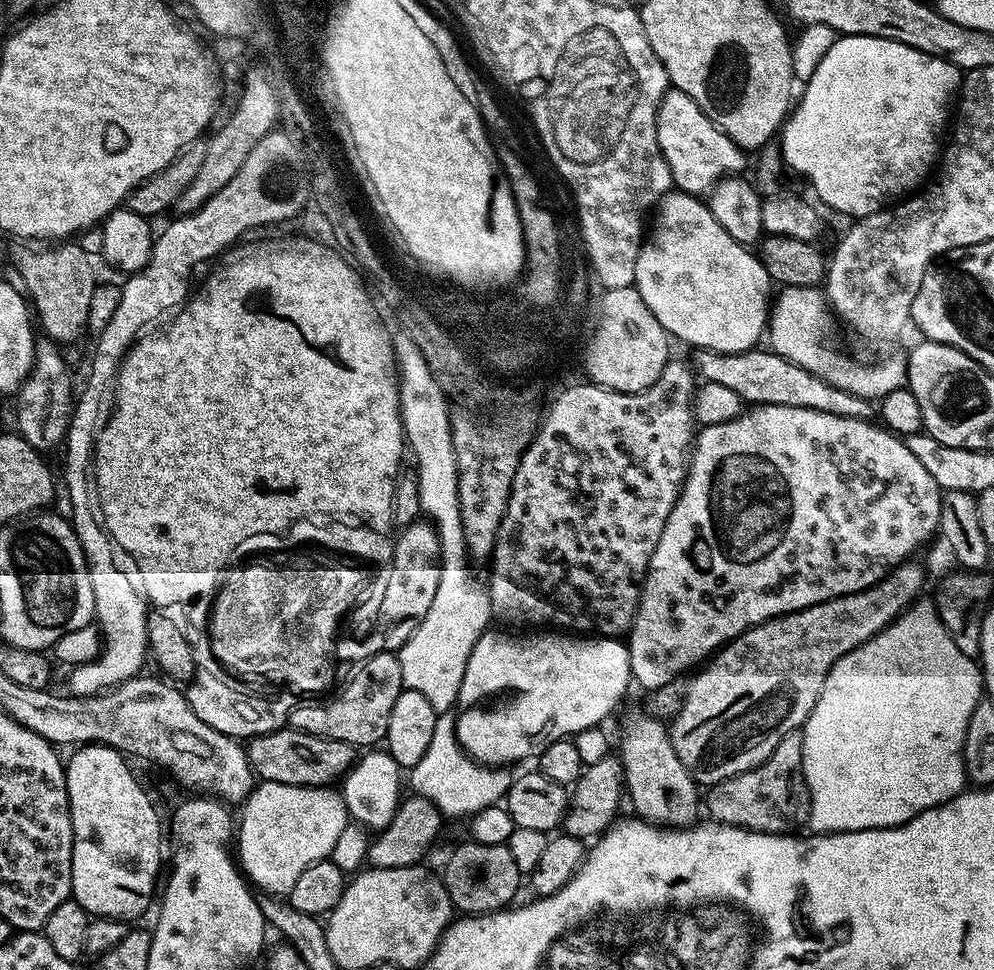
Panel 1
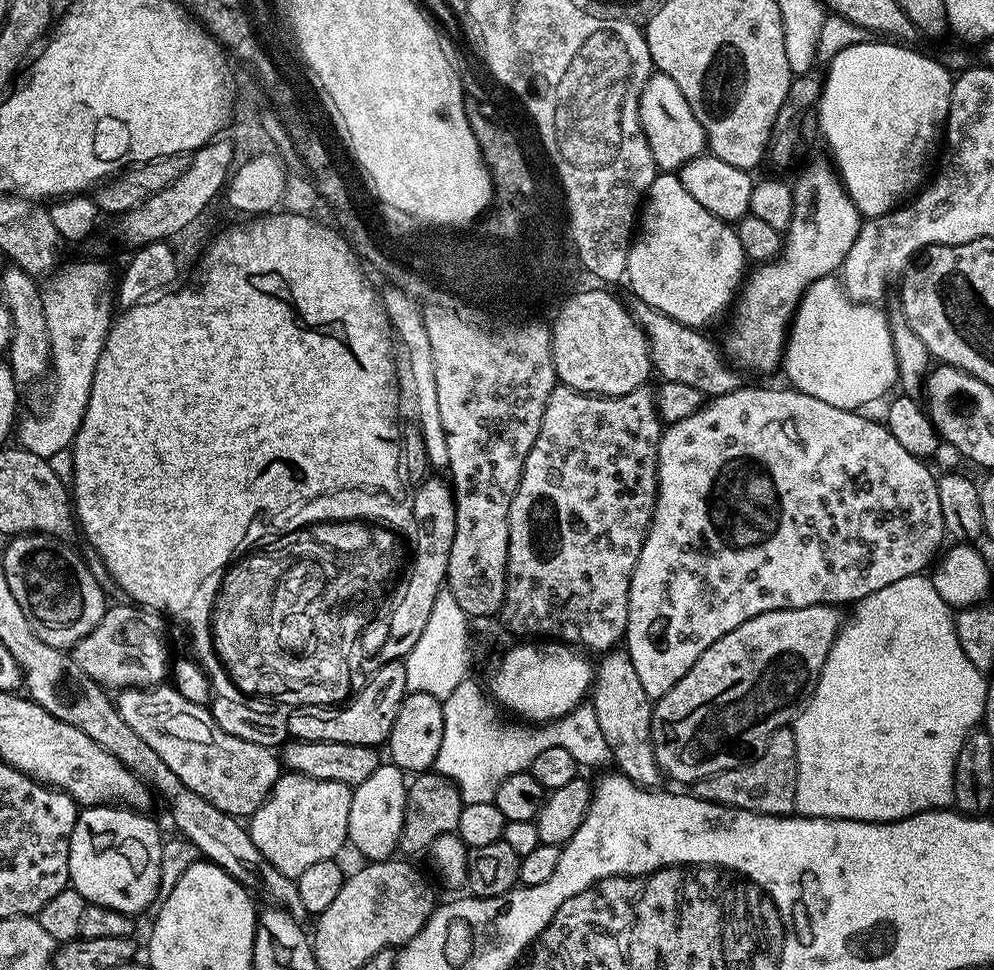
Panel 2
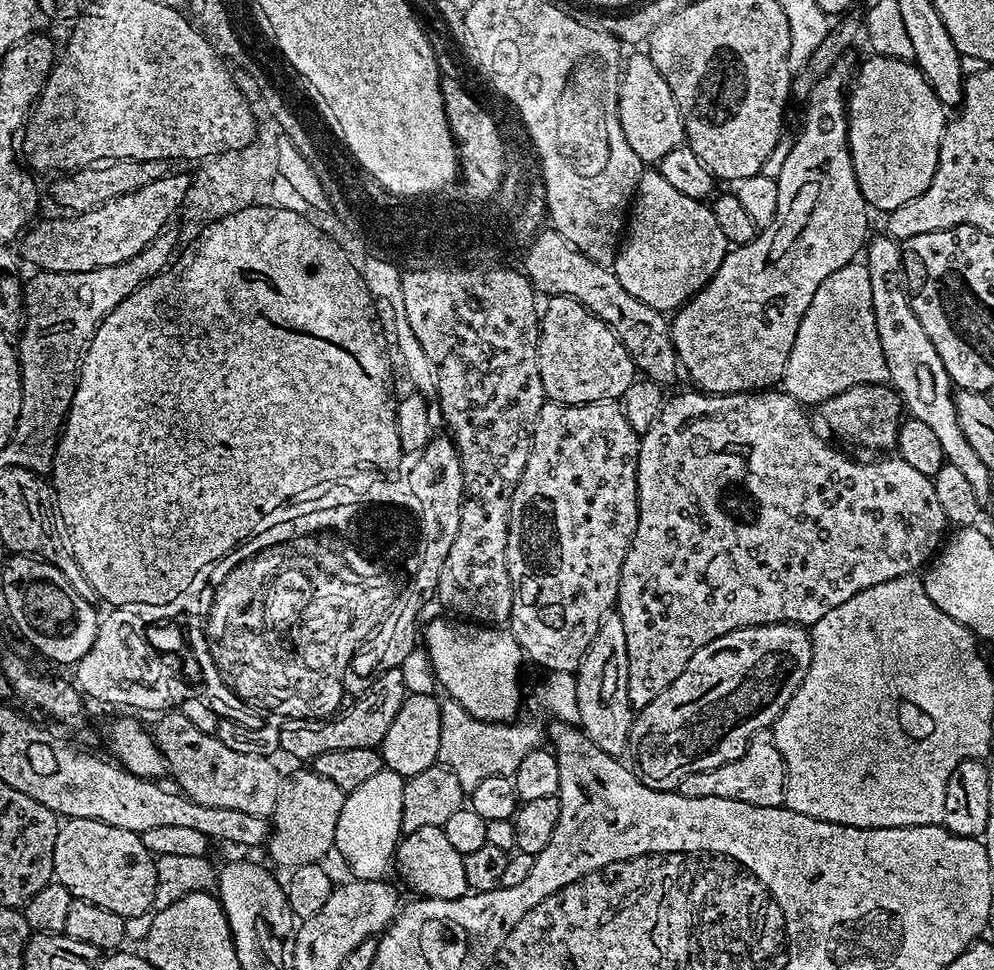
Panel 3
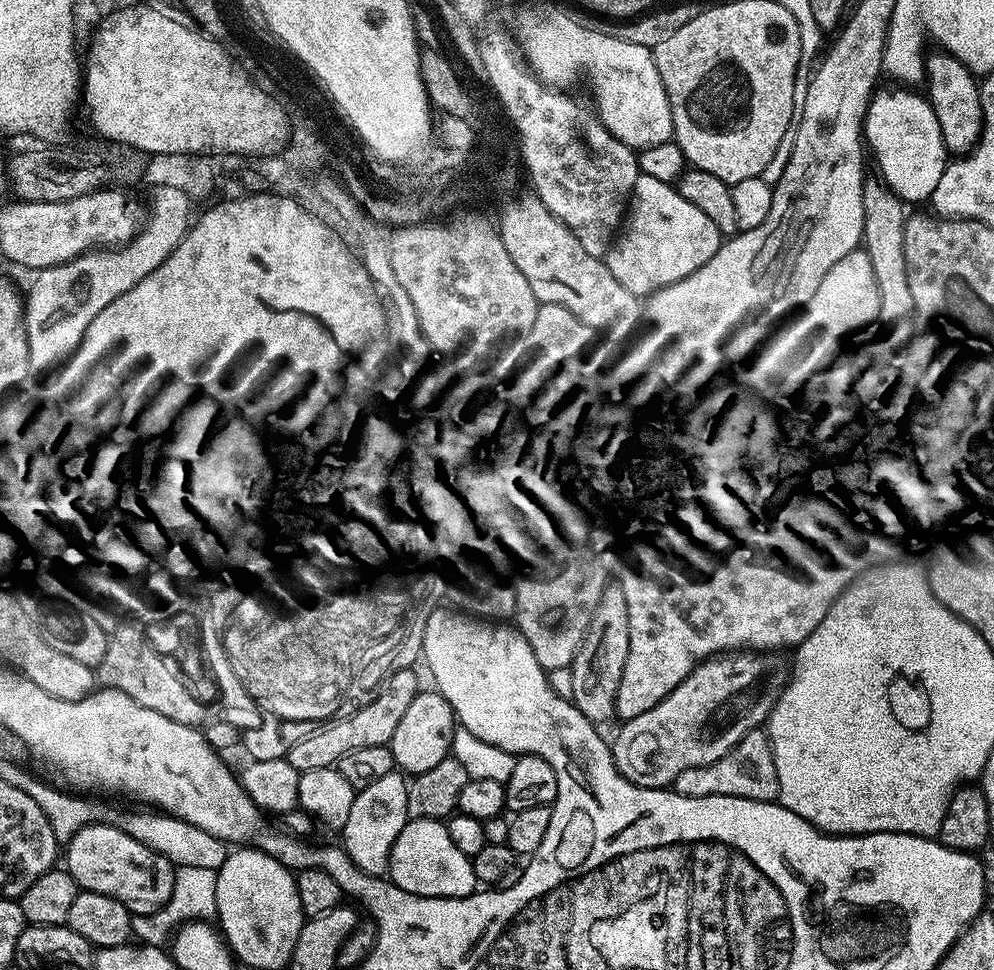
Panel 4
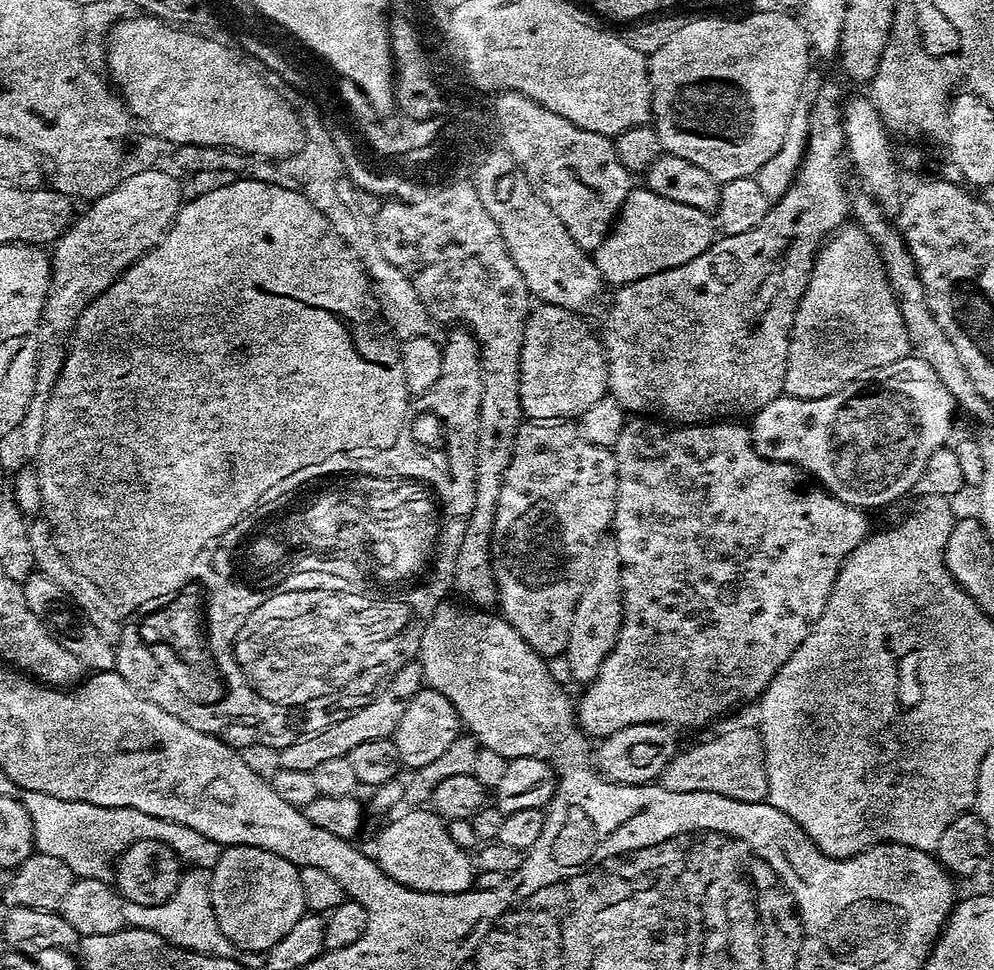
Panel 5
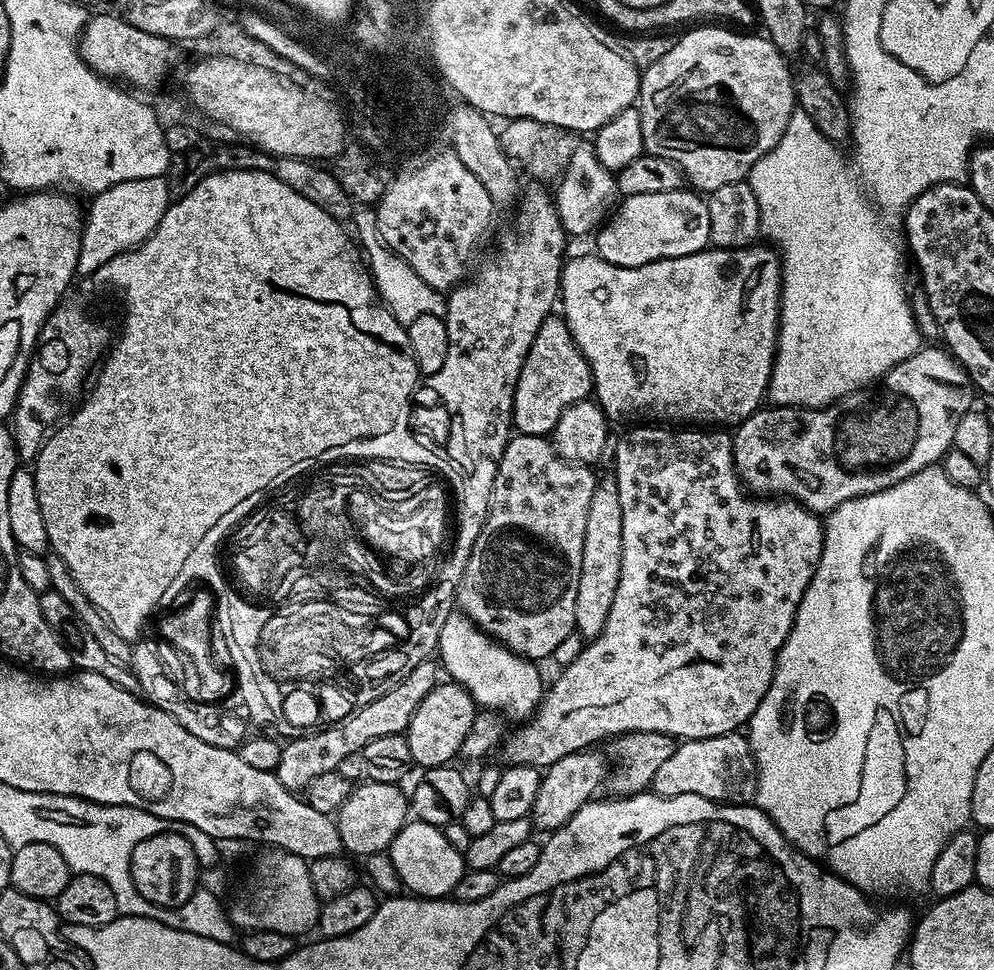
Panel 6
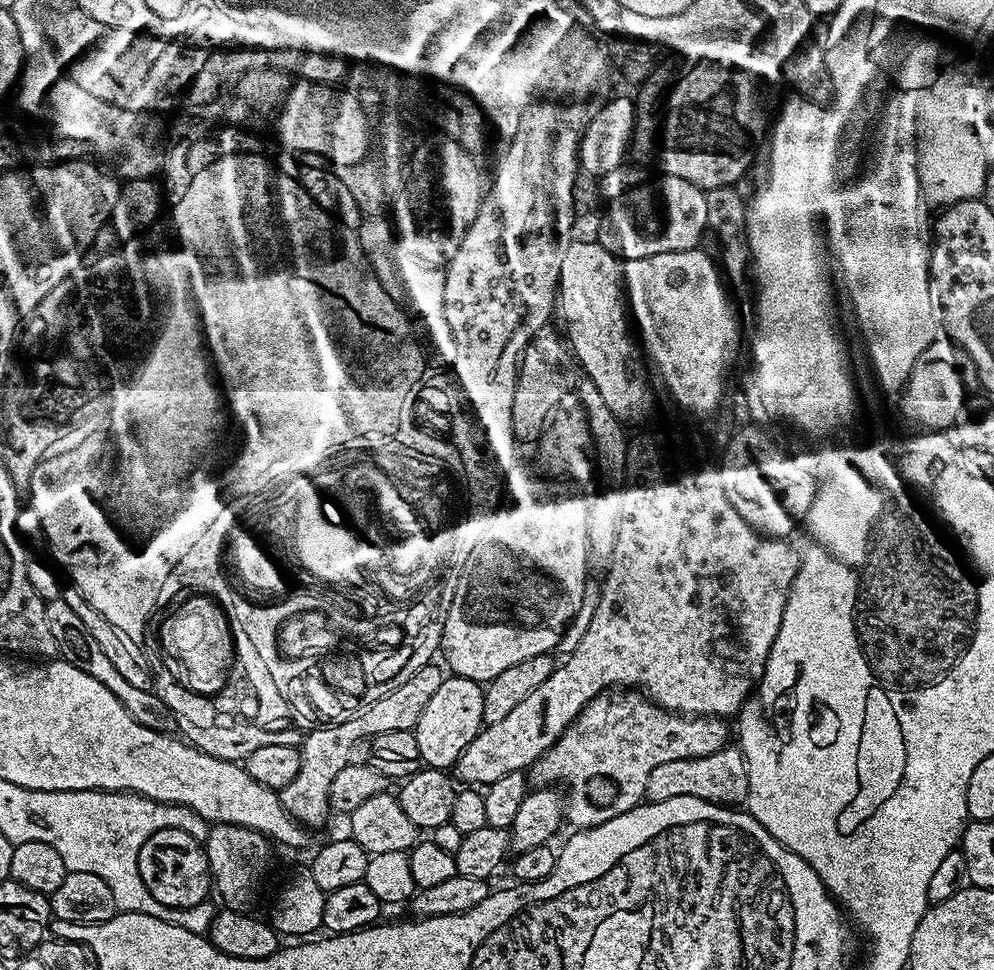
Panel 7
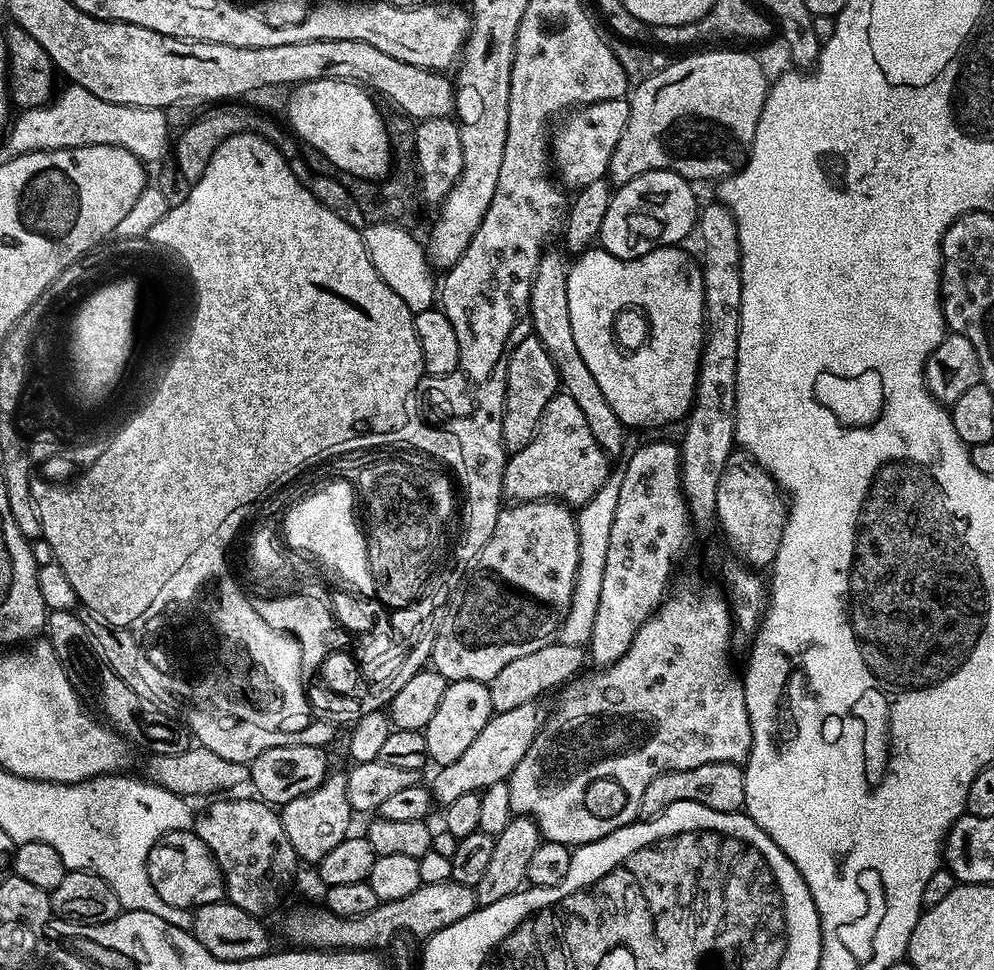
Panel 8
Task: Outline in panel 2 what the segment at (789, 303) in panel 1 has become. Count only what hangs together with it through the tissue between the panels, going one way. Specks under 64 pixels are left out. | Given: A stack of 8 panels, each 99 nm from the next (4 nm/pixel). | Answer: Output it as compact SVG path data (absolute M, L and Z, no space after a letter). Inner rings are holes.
M835 275L823 276L820 280L816 280L811 286L804 291L804 296L800 300L800 307L796 309L796 315L790 325L790 331L786 337L784 345L784 355L782 357L782 372L788 375L787 383L795 388L797 392L805 392L814 398L822 398L822 402L830 402L830 406L838 406L839 408L851 408L853 410L863 409L863 404L868 404L871 400L879 398L883 392L888 392L898 384L896 375L896 351L892 345L892 336L888 330L888 316L880 313L879 307L870 304L858 304L855 300L848 297L848 293L844 290L844 285ZM821 372L824 380L812 380L812 376L816 376ZM845 372L845 376L844 376Z

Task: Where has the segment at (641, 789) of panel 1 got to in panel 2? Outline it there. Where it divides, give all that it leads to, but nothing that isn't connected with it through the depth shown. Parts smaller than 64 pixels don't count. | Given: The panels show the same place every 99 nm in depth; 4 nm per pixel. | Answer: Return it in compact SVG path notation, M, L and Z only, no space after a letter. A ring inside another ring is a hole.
M613 650L599 657L594 668L594 679L590 689L590 703L594 714L598 714L598 727L602 730L600 739L608 747L607 755L617 764L619 775L639 784L641 788L655 789L662 773L654 758L652 745L653 701L642 690L642 681L630 662L627 651ZM600 660L600 664L599 664Z

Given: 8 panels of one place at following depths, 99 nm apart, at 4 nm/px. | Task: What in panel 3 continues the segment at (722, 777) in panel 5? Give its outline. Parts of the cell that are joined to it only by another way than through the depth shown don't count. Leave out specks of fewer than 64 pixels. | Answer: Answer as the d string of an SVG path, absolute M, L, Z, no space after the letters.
M765 730L754 734L746 754L726 766L714 770L702 770L698 774L686 774L682 778L679 791L690 798L730 798L746 802L750 806L778 808L784 804L784 790L788 787L788 767L778 746L772 741L771 731Z

